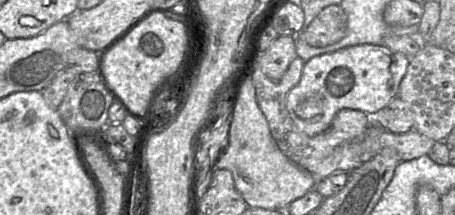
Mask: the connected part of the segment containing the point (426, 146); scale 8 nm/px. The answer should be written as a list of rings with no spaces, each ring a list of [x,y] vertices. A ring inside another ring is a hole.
[[[411,130],[404,134],[385,131],[381,135],[380,143],[382,147],[394,148],[398,152],[401,161],[408,161],[427,155],[436,141],[416,130]]]

